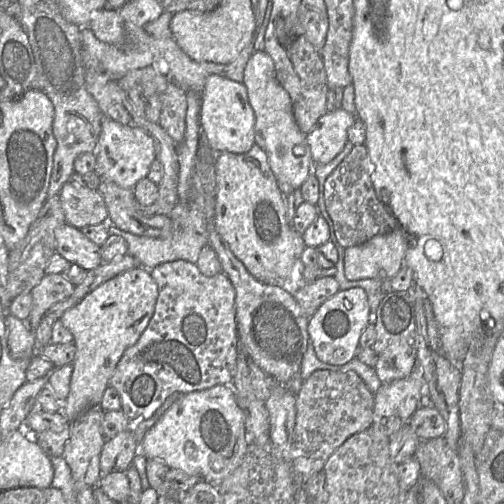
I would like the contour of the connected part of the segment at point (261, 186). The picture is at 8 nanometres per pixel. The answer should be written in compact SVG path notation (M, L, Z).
M256 143L244 154L219 152L215 175L215 227L223 242L261 283L291 285L293 273L302 270L300 256L305 244L286 220L280 191L265 152Z

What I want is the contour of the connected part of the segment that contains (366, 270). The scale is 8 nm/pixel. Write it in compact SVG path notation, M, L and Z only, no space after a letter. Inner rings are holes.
M399 228L348 247L344 249L345 277L351 281L392 279L403 267L407 249L407 237Z

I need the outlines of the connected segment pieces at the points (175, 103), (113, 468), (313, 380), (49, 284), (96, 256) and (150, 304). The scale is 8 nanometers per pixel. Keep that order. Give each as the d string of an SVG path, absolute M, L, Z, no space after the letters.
M170 81L160 94L162 111L159 125L167 132L175 144L184 137L187 103L185 91Z
M130 428L106 440L100 453L101 475L126 471L132 465L137 451L138 443Z
M316 370L298 390L292 445L292 474L295 486L304 488L307 480L324 470L329 457L350 436L373 423L374 394L354 371Z
M45 274L30 292L32 307L26 321L29 330L35 334L47 310L57 302L71 297L74 289L75 286L62 274Z
M68 224L58 226L54 231L56 252L69 263L74 263L90 271L103 262L100 257L100 247L89 240L80 229Z
M136 267L104 282L63 313L60 320L72 333L75 345L70 391L60 409L69 422L100 405L123 353L138 341L147 328L157 298L158 288L150 270Z

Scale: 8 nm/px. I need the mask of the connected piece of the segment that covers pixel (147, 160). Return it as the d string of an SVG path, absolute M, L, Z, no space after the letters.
M110 117L104 122L98 139L95 172L100 177L100 183L106 180L122 188L134 189L140 180L147 178L151 164L157 158L158 144L143 131L124 126Z

